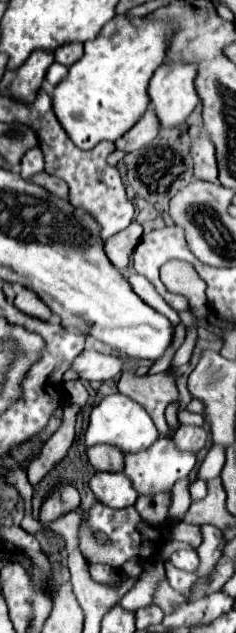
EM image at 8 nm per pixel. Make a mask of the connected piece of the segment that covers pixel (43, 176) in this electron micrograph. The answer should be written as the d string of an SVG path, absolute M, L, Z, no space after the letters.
M40 172L40 174L32 176L32 182L42 186L44 190L48 190L50 194L54 194L58 198L68 198L68 186L64 184L64 180L56 178L56 176L48 176L46 172Z

